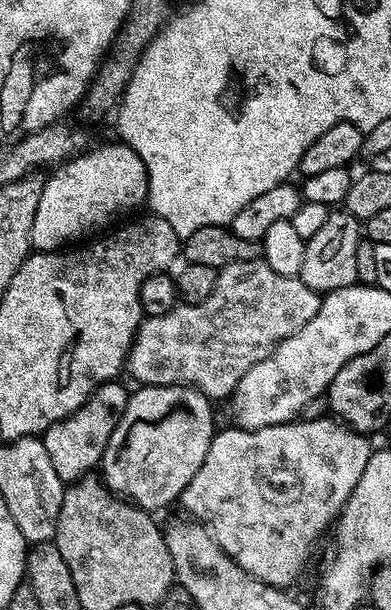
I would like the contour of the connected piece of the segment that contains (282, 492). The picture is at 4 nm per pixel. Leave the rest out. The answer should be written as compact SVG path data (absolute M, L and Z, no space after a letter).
M297 418L286 424L275 424L266 426L258 430L247 432L245 428L229 426L221 427L210 442L210 450L206 450L206 458L202 461L202 466L198 466L198 474L190 478L190 486L180 495L179 507L184 507L189 517L193 521L205 525L212 537L218 542L218 546L224 553L232 557L232 560L239 568L246 570L255 580L266 582L275 588L285 590L291 589L292 583L300 576L300 571L304 568L304 563L308 560L308 555L312 552L312 547L320 540L320 535L324 531L331 529L339 517L340 512L346 506L354 486L358 486L358 478L362 478L362 470L366 470L366 462L370 462L374 445L371 444L369 437L363 432L356 432L346 424L341 424L335 418L323 418L318 420L305 420Z

